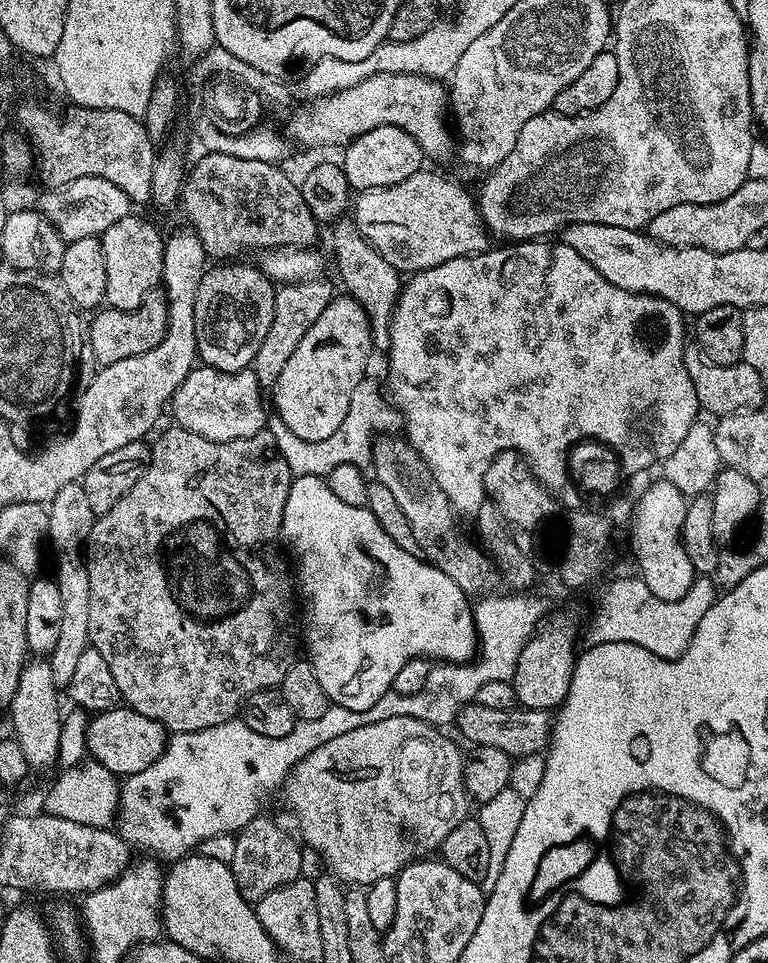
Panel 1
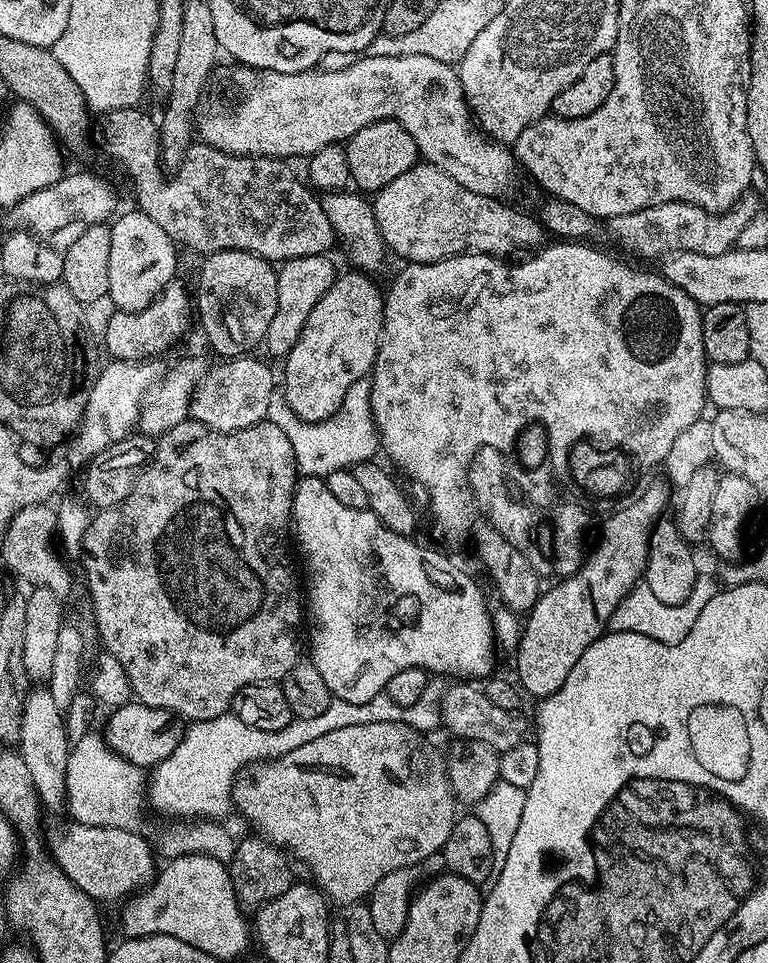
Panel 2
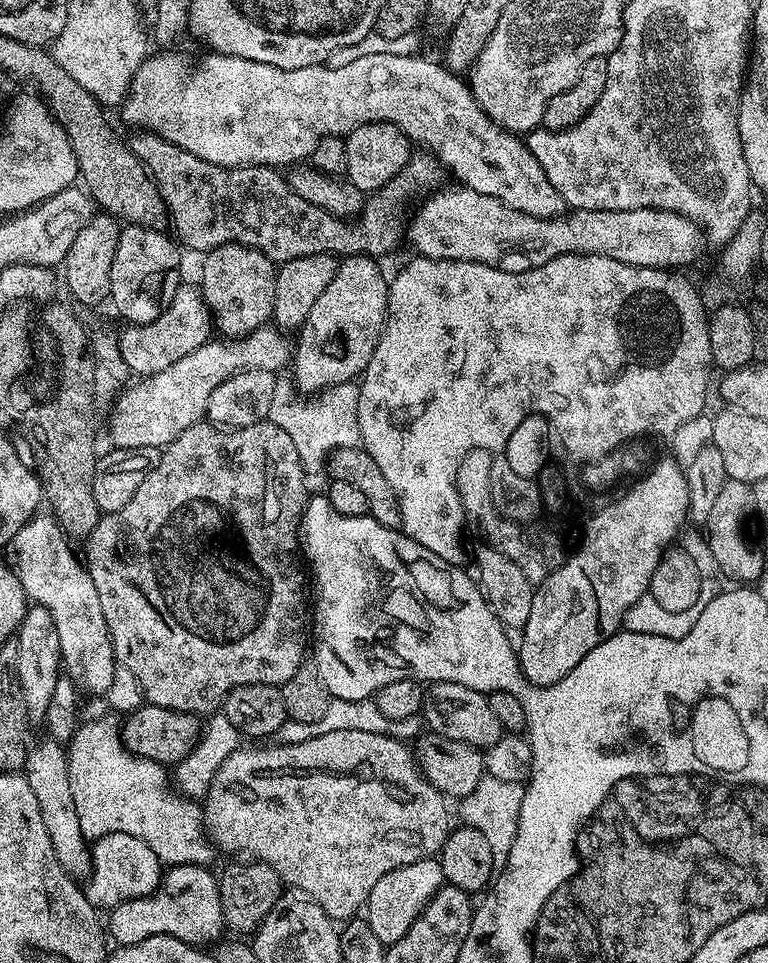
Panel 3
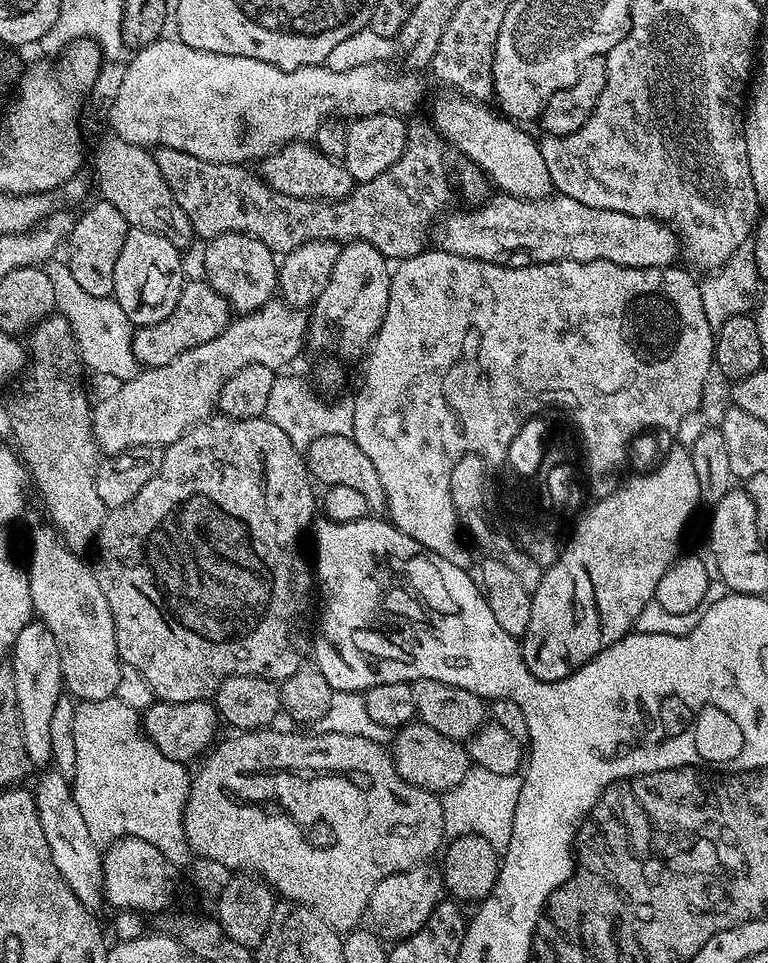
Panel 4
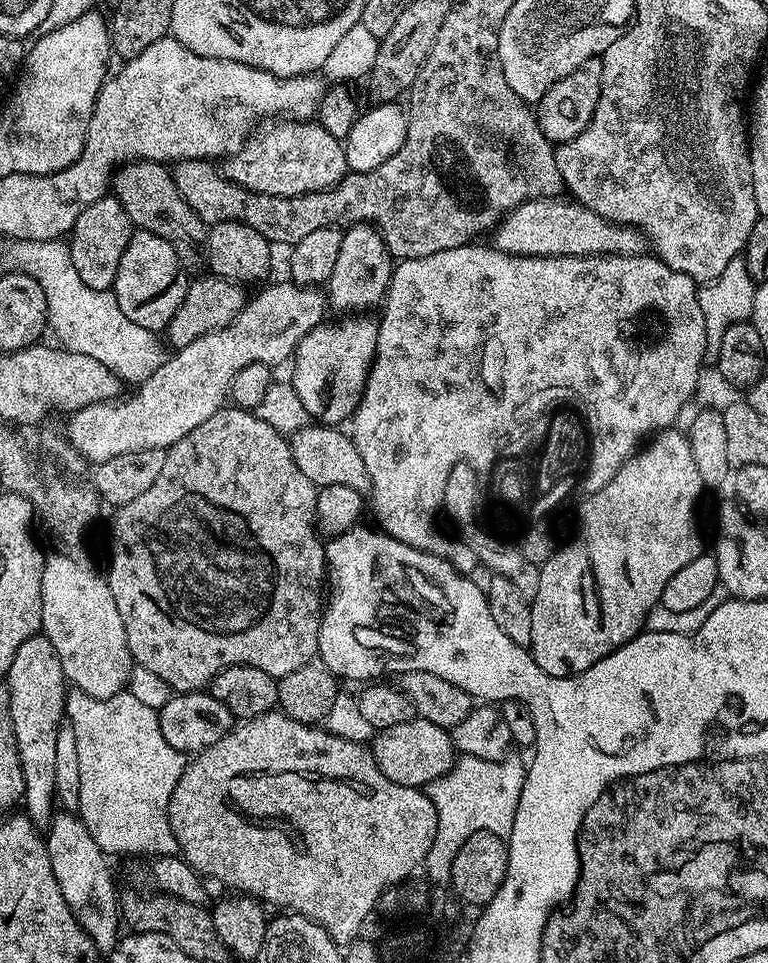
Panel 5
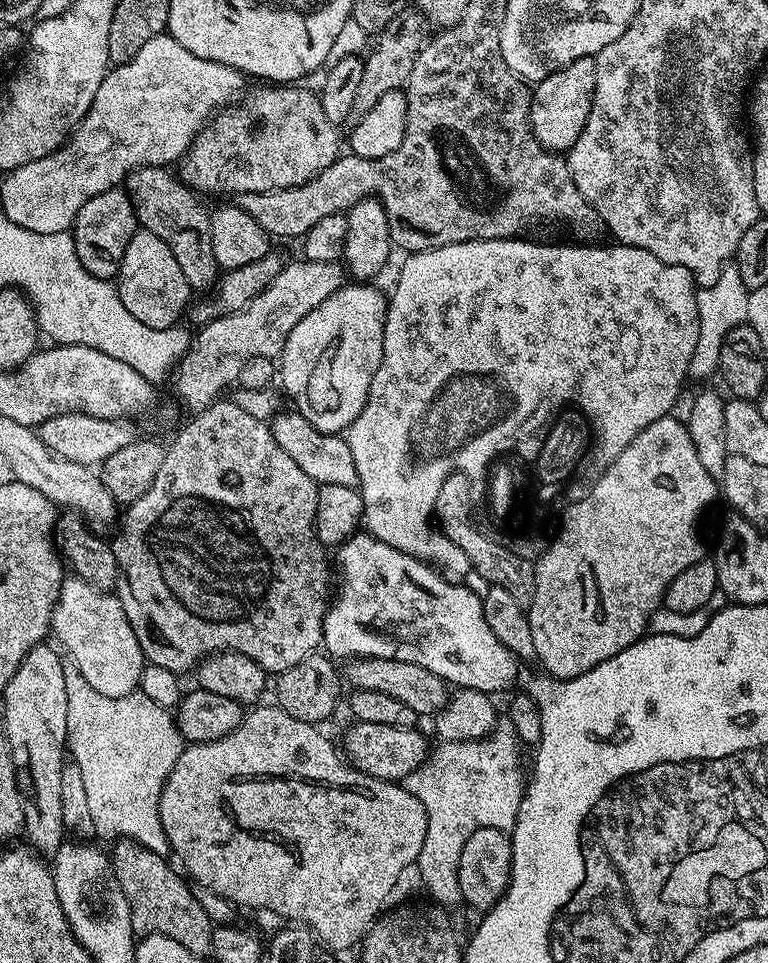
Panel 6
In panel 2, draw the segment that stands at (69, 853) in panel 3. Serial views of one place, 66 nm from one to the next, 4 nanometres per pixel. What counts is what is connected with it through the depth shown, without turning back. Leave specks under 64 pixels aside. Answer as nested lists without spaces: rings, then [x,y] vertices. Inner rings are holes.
[[[47,689],[32,693],[25,697],[22,714],[22,727],[19,731],[17,751],[29,768],[30,778],[34,781],[35,792],[41,805],[48,811],[60,811],[65,807],[66,763],[69,761],[71,744],[66,734],[62,710],[54,704]]]

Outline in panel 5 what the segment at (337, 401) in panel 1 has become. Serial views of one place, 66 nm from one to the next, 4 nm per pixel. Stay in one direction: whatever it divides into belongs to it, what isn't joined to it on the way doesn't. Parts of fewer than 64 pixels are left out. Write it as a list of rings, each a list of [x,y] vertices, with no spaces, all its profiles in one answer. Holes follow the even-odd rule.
[[[353,224],[343,229],[343,238],[338,251],[338,262],[326,283],[326,300],[340,314],[356,314],[372,308],[383,301],[388,284],[392,280],[394,258],[388,253],[380,231],[370,224]]]

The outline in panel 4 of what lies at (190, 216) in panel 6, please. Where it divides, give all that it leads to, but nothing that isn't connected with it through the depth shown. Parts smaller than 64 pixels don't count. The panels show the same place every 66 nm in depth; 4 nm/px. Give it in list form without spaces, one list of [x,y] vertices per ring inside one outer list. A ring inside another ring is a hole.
[[[107,135],[97,142],[96,153],[90,156],[90,168],[92,164],[99,195],[117,208],[132,228],[162,234],[162,238],[169,240],[174,247],[183,249],[184,244],[194,240],[190,218],[186,218],[186,210],[178,206],[170,186],[166,186],[166,178],[162,178],[162,170],[158,170],[155,155],[147,148],[126,142],[121,136]]]

